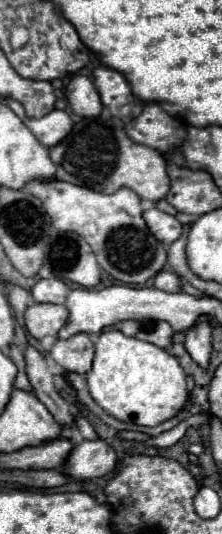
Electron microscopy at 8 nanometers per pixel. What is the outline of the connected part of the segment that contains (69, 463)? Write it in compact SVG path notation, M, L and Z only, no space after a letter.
M98 438L98 440L84 440L82 444L74 446L66 460L64 472L74 480L90 480L112 472L116 466L118 456L114 448L106 440Z

